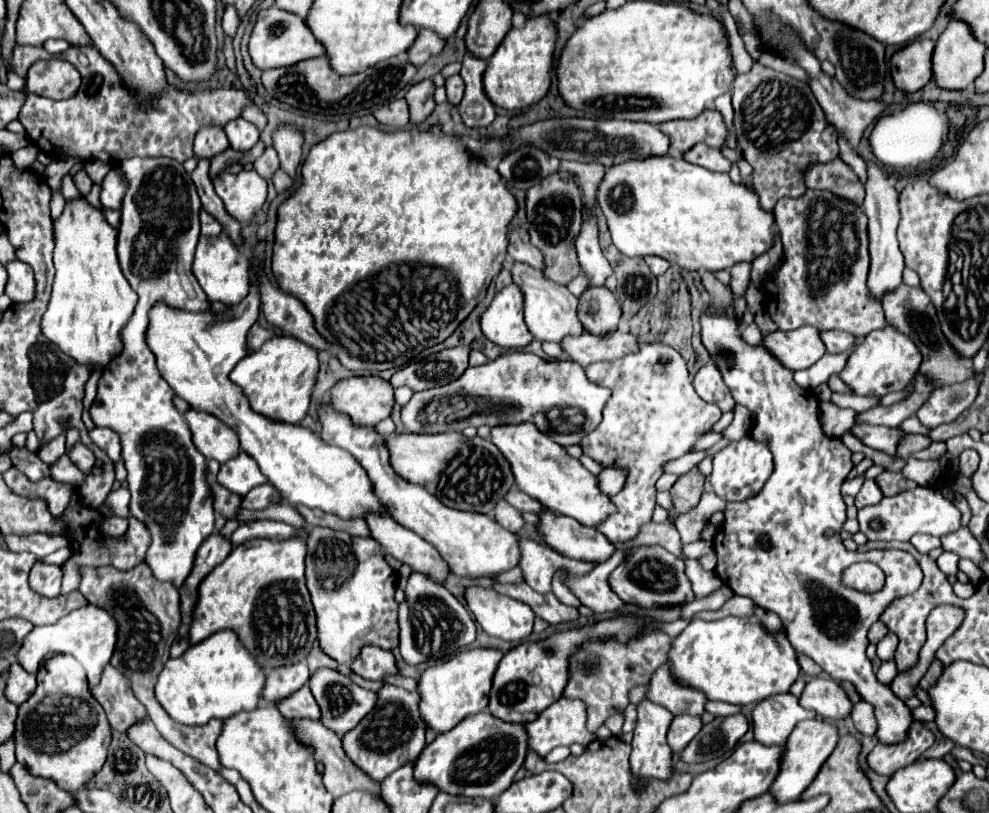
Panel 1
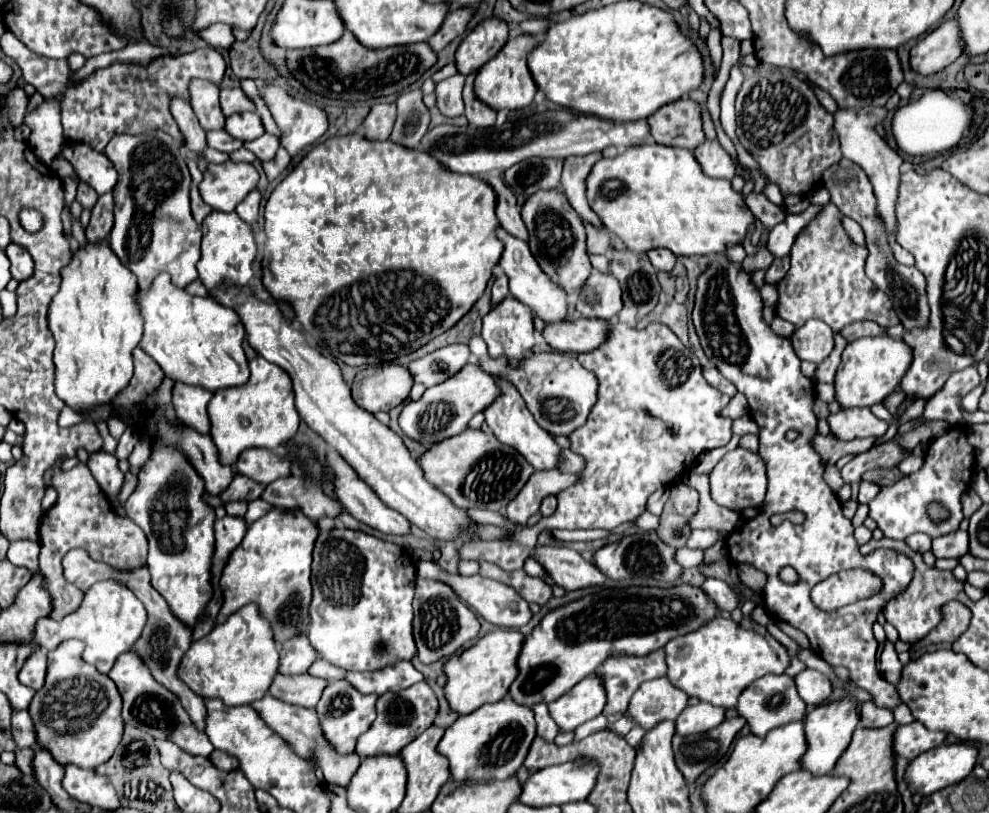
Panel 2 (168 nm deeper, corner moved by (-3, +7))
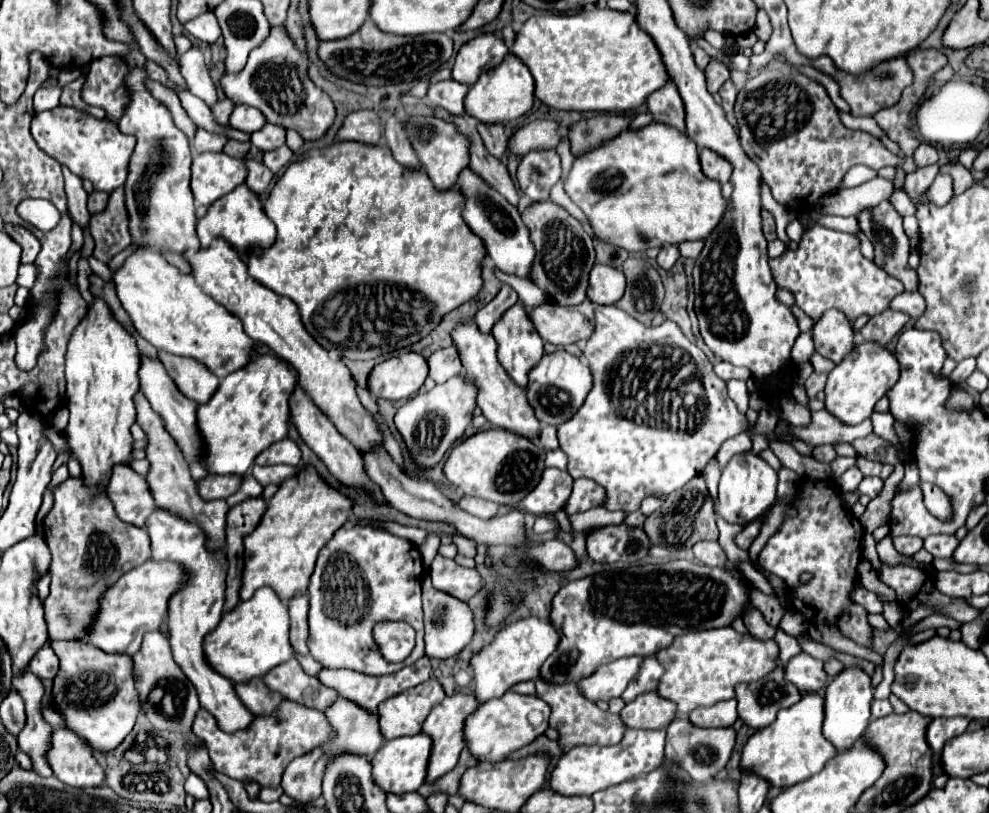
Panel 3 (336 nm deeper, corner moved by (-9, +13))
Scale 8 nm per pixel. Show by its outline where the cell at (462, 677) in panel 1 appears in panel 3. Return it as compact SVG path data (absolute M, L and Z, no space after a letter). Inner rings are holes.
M529 616L501 628L495 640L471 658L471 668L475 672L473 692L477 700L487 702L489 698L503 696L517 682L537 680L541 664L557 650L559 640L559 632L549 618Z

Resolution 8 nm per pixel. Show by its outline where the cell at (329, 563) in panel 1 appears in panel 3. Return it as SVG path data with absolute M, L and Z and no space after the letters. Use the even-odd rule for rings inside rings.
M353 526L353 528L339 528L337 534L317 556L315 572L309 584L309 654L323 666L323 668L347 668L353 672L361 672L367 676L383 676L393 674L417 658L423 656L423 610L421 610L421 556L417 548L399 536L389 534L377 526ZM383 620L403 620L411 624L417 632L417 644L409 658L399 664L387 662L379 646L373 638L373 628L377 622Z

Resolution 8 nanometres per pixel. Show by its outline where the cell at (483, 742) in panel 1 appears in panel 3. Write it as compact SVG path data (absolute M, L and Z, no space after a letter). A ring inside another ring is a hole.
M509 690L501 698L493 698L479 704L479 708L467 718L465 740L477 760L501 762L507 754L515 752L517 748L533 742L539 734L543 734L547 730L549 714L549 704L543 702L539 696L523 696Z

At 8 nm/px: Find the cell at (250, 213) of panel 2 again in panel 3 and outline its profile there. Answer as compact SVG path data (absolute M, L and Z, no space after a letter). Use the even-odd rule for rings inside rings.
M245 158L245 168L247 168L245 184L247 184L253 192L263 194L265 188L269 186L271 178L273 178L273 172L269 172L269 168L265 168L265 164L255 162L255 160L251 160L251 158Z

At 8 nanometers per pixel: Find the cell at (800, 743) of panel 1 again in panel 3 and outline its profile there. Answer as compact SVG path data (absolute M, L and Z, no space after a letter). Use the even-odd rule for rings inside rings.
M859 666L843 668L825 690L825 722L823 722L825 738L833 742L839 750L851 748L869 724L871 700L873 700L873 686L869 674L865 674Z

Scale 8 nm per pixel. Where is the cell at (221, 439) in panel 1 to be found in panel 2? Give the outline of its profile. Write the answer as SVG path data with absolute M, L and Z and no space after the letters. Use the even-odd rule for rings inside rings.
M177 382L173 388L173 406L177 416L183 420L183 424L191 426L199 434L211 432L211 420L207 416L207 404L211 400L211 392L203 390L199 386L187 386Z

